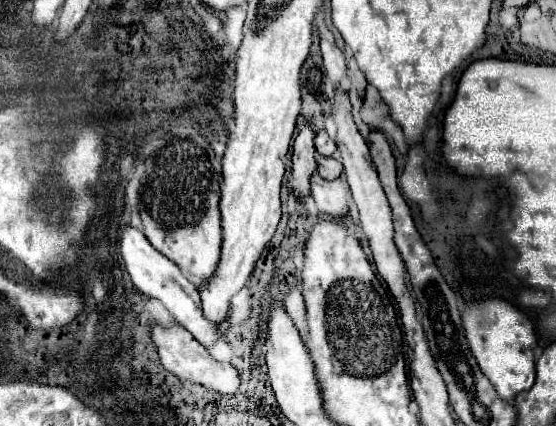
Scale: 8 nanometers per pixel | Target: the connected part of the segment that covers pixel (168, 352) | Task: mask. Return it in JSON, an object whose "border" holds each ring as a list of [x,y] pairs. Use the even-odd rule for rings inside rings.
{"border":[[[153,324],[151,326],[151,340],[153,340],[153,346],[155,346],[159,358],[161,358],[163,368],[173,372],[175,376],[179,376],[183,380],[193,380],[197,384],[213,388],[215,392],[229,394],[229,396],[239,390],[239,372],[231,364],[223,364],[223,362],[217,362],[215,358],[211,358],[207,348],[201,342],[197,342],[183,326],[175,324],[175,326],[165,328],[165,326]]]}

